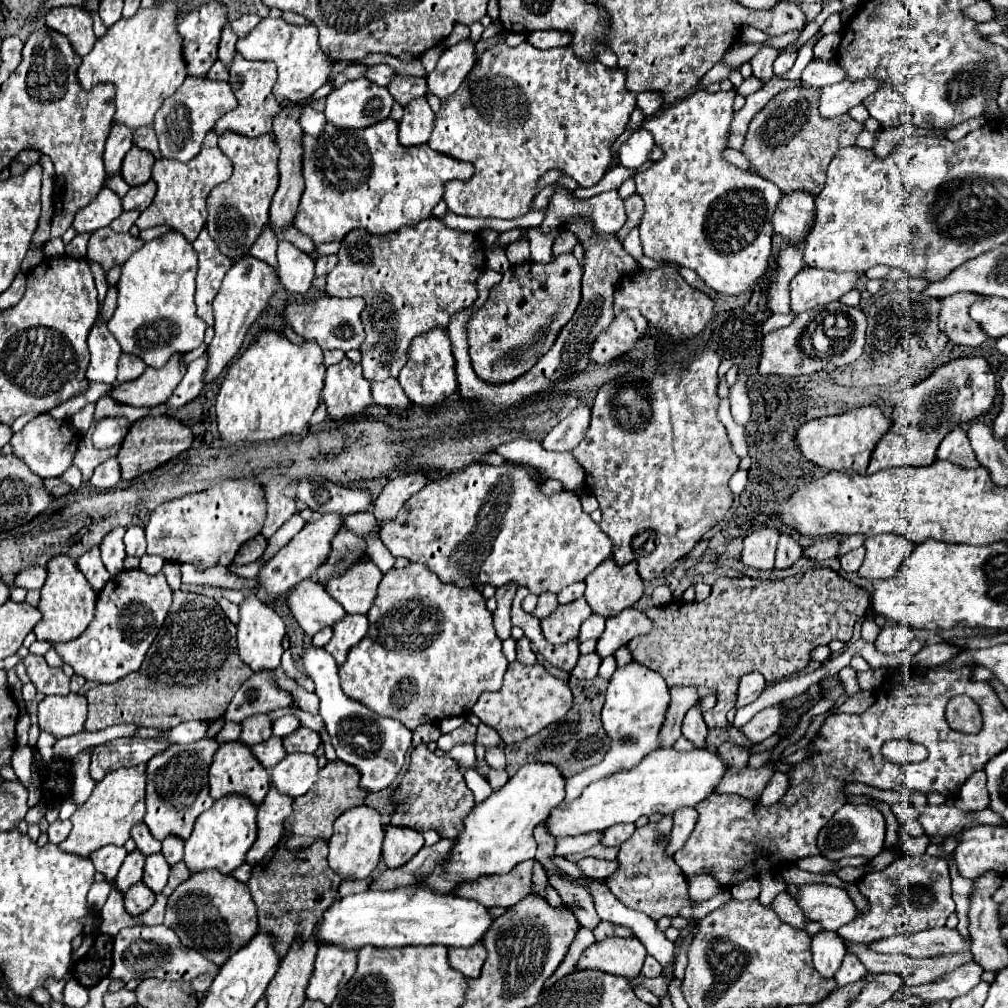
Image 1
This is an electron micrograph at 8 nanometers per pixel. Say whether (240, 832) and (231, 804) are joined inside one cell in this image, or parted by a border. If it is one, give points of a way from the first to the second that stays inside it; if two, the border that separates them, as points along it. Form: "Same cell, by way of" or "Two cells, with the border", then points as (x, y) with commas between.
Same cell, by way of (234, 818)

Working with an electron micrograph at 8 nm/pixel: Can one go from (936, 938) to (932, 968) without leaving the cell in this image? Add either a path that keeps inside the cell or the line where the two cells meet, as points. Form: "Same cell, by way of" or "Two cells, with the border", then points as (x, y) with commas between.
Two cells, with the border (866, 944), (868, 949), (874, 950), (874, 953), (884, 955), (904, 954), (912, 959), (934, 958), (959, 952), (969, 952)

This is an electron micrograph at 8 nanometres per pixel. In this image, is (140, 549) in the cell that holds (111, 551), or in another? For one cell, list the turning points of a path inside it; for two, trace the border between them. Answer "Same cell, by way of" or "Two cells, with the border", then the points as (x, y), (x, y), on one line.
Two cells, with the border (127, 528), (127, 531), (125, 533), (122, 533), (127, 555)

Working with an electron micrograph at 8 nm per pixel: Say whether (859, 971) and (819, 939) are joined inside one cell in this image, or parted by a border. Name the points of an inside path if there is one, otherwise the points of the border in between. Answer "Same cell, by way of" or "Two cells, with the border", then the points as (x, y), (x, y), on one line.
Two cells, with the border (834, 978), (834, 975), (838, 972), (838, 969), (840, 968), (840, 965), (842, 964), (842, 961), (844, 960), (844, 957), (846, 956), (847, 952)

